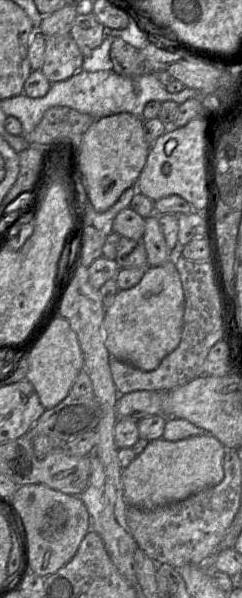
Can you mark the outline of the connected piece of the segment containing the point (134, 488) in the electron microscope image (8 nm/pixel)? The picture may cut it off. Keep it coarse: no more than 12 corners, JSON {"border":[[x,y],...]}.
{"border":[[215,436],[149,441],[121,472],[128,505],[154,509],[219,484]]}

